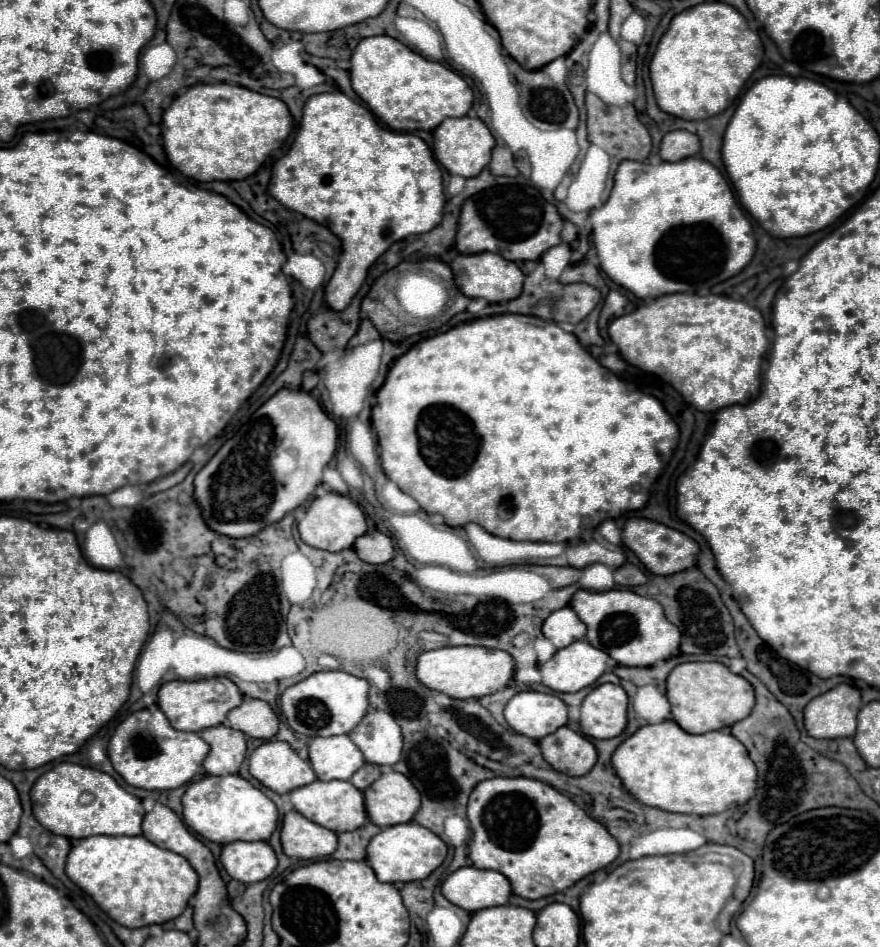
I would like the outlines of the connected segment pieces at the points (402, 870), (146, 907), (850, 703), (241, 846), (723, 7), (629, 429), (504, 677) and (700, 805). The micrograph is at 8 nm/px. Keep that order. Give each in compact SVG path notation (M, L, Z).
M410 821L382 829L370 839L366 847L366 861L374 869L378 881L386 883L408 883L426 879L446 857L446 843L430 829Z
M92 835L80 839L68 853L66 875L84 889L100 909L124 927L146 927L176 919L198 889L198 875L178 853L162 849L144 835Z
M840 683L834 689L814 697L814 701L806 705L804 727L808 735L816 739L854 737L860 707L860 689Z
M234 841L222 847L220 863L232 879L248 885L272 875L278 859L266 841Z
M712 1L684 9L670 21L650 61L656 103L664 113L692 121L718 115L738 97L740 87L760 65L762 55L760 37L732 5Z
M504 313L504 315L492 315L492 317L482 317L482 319L474 319L474 321L466 321L466 323L460 323L452 329L448 329L446 333L438 333L432 337L422 339L410 351L406 351L404 355L400 355L394 365L390 367L388 375L386 375L386 381L384 385L378 389L376 393L376 399L378 403L372 407L372 429L376 431L378 435L378 445L380 445L380 461L382 461L382 469L384 473L404 491L408 493L410 497L414 497L418 501L418 505L428 513L438 513L444 517L444 523L450 525L450 527L462 527L466 523L478 523L480 527L484 527L488 533L494 533L498 537L506 537L506 539L514 539L514 541L572 541L572 539L580 539L580 533L584 529L592 531L596 529L602 521L606 519L616 519L620 517L622 513L626 511L636 511L636 509L642 509L648 501L648 489L650 485L656 481L656 477L660 475L660 471L666 467L666 463L670 461L672 457L672 451L678 443L678 427L676 423L672 421L672 417L666 413L666 409L662 407L662 403L652 397L652 395L646 395L642 391L630 391L626 387L626 383L622 379L618 379L612 371L604 369L580 343L578 339L574 337L574 333L568 333L564 331L558 323L554 321L544 321L540 317L534 317L534 315L516 315L516 313Z
M440 647L422 651L416 663L416 677L428 689L446 693L454 699L480 699L508 687L514 675L514 659L500 649L486 647Z
M662 721L656 725L644 725L634 735L618 745L612 753L612 767L622 779L622 785L644 805L658 807L672 813L712 815L722 813L732 805L744 805L756 791L756 765L748 757L746 747L726 731L710 731L702 735L690 735L676 721Z

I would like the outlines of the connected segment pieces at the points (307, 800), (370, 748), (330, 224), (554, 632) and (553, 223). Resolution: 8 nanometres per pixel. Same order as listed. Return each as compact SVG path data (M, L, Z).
M312 781L310 785L292 789L288 793L288 799L294 805L294 809L298 813L302 813L306 819L310 819L330 831L336 831L336 833L358 829L368 819L366 809L364 809L364 795L362 795L362 791L354 789L354 785L350 785L350 781L328 781L328 783Z
M370 709L350 731L350 739L364 753L366 763L394 765L402 753L402 733L394 717L386 711Z
M342 91L312 95L304 105L300 129L290 151L272 167L268 195L278 199L292 211L298 211L320 225L326 225L342 241L342 255L332 279L326 285L326 305L330 309L346 309L362 287L368 267L396 241L408 235L428 233L442 221L446 203L442 191L442 171L430 147L412 133L390 131L376 121L370 109L352 101Z
M562 607L548 615L548 619L542 625L542 633L554 643L554 647L562 649L578 639L584 639L586 625L578 619L572 607Z
M504 185L492 187L490 193L482 193L482 213L478 199L470 197L460 213L456 249L460 253L492 251L508 261L538 261L550 247L560 243L564 219L552 203L548 203L536 187L528 185Z

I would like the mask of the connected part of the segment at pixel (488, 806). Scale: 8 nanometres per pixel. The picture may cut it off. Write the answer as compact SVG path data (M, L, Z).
M494 777L478 783L470 793L468 821L472 827L468 849L474 867L494 869L506 875L512 891L524 899L540 899L560 893L582 877L610 865L620 853L618 841L606 831L602 823L588 817L578 805L574 805L554 787L528 777Z

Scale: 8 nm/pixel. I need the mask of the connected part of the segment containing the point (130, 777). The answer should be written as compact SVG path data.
M154 705L126 717L110 739L108 755L114 769L132 787L140 789L176 789L186 785L200 769L210 747L198 733L174 729L166 715Z

